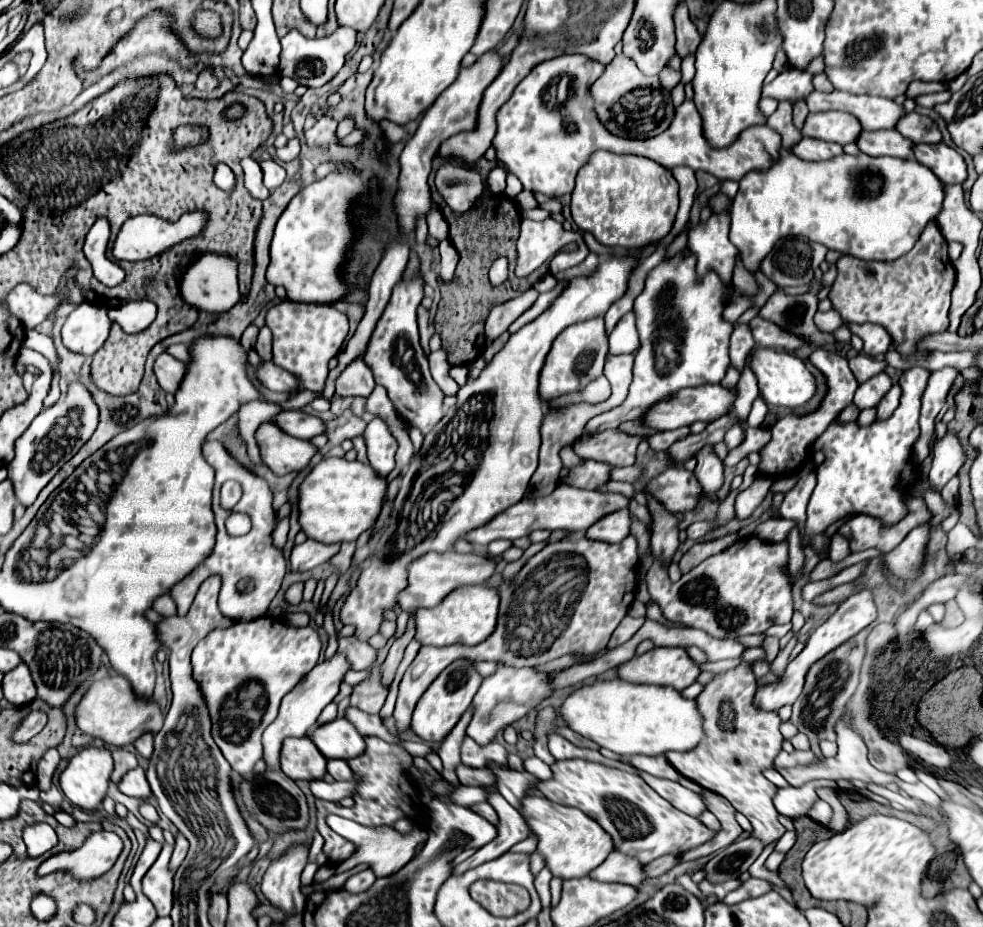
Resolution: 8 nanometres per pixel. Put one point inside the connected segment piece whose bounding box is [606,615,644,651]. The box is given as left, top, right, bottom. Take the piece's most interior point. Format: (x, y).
(629, 626)

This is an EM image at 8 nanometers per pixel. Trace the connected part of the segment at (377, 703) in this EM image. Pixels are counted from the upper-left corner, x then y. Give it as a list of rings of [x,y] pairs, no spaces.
[[[374,665],[370,669],[370,673],[372,673],[372,677],[368,681],[354,687],[350,703],[352,703],[352,707],[356,707],[360,711],[376,715],[376,713],[380,713],[380,709],[386,701],[388,689],[380,683],[380,665]]]

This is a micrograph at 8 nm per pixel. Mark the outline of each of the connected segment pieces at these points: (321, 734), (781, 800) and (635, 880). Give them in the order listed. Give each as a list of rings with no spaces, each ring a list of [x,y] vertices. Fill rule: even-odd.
[[[334,719],[334,723],[326,723],[316,727],[310,737],[324,757],[340,757],[354,759],[354,755],[362,755],[366,751],[366,741],[360,731],[348,719]]]
[[[820,779],[820,781],[810,781],[804,787],[798,787],[798,789],[796,787],[778,789],[778,793],[774,795],[776,811],[780,815],[788,815],[788,817],[806,815],[806,811],[818,799],[818,795],[816,795],[818,787],[832,787],[832,789],[836,789],[836,783],[828,781],[828,779]]]
[[[612,851],[608,859],[598,865],[592,873],[592,879],[596,881],[610,881],[610,883],[628,883],[638,887],[646,879],[644,865],[628,855],[620,855],[618,851]]]

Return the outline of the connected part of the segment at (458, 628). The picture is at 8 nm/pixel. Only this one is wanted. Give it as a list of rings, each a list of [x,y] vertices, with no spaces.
[[[486,585],[458,587],[458,591],[452,591],[438,607],[416,611],[416,639],[422,645],[434,645],[434,647],[446,647],[456,643],[474,647],[486,641],[494,633],[498,621],[498,605],[500,597],[494,587]]]

